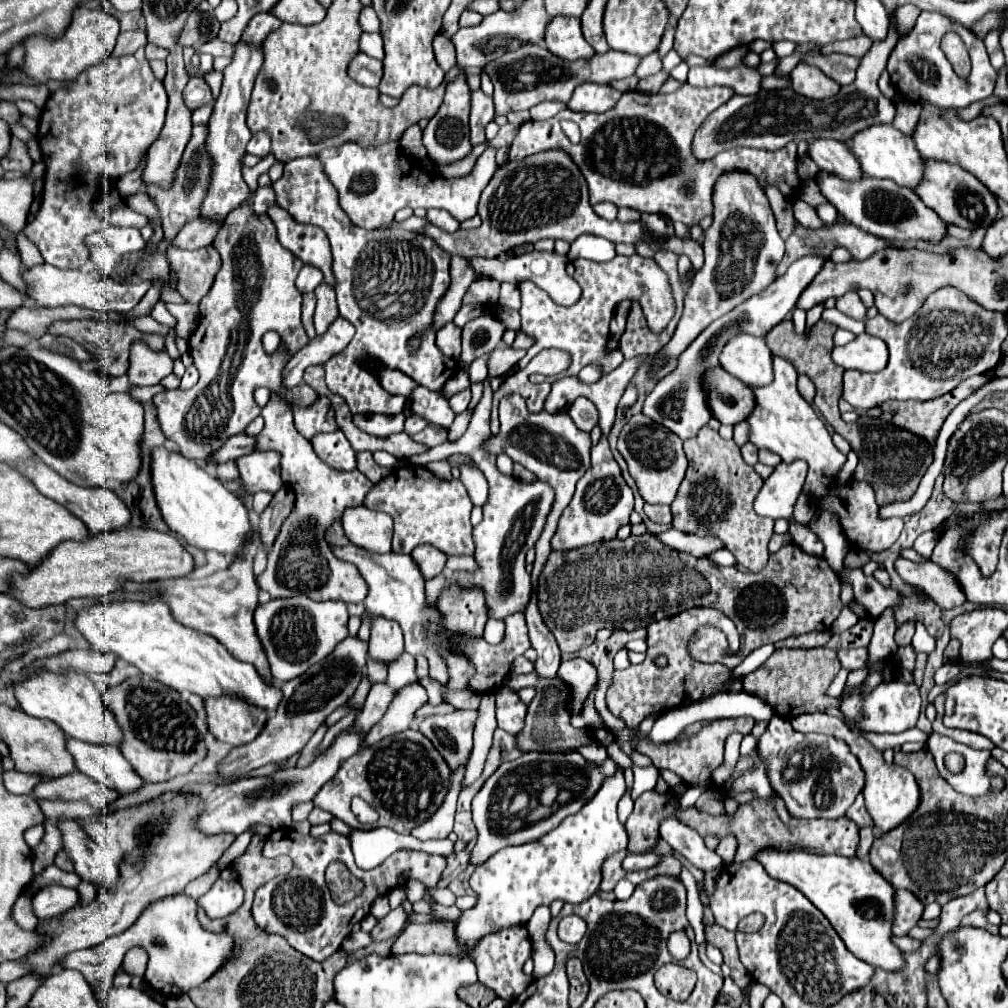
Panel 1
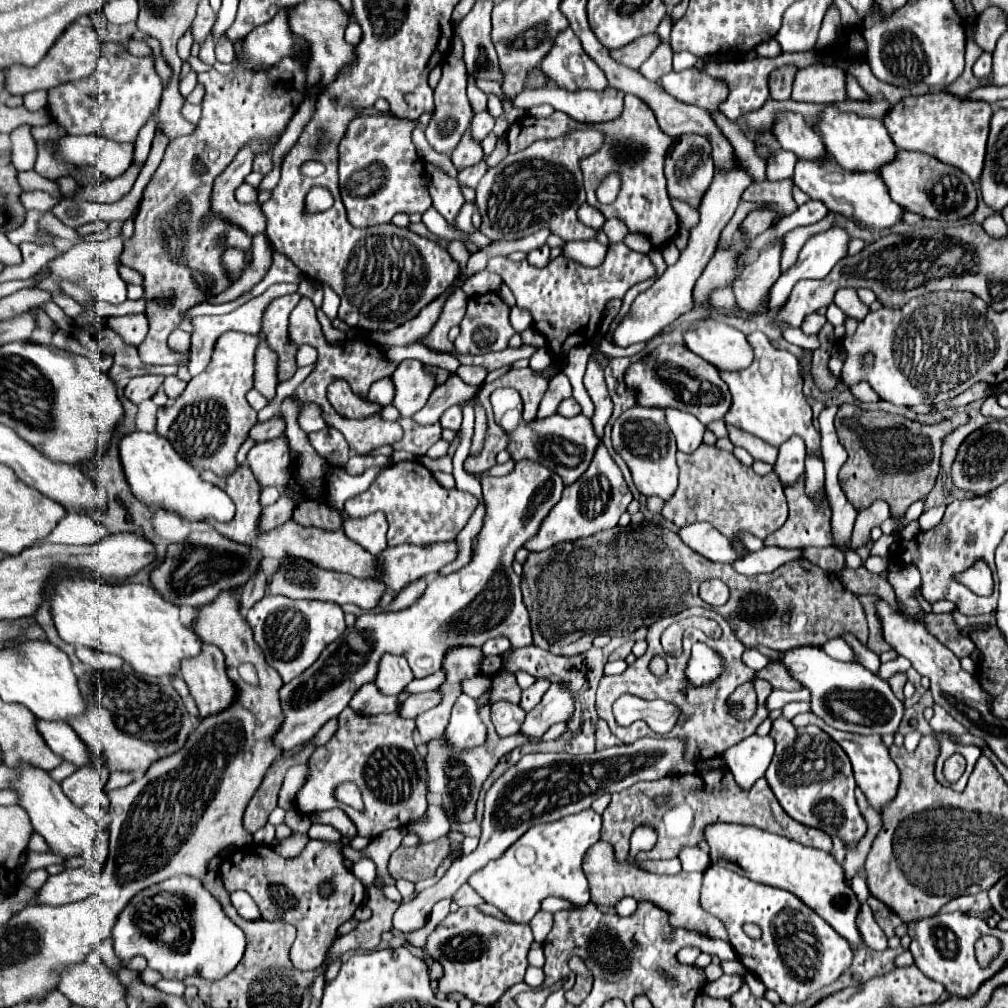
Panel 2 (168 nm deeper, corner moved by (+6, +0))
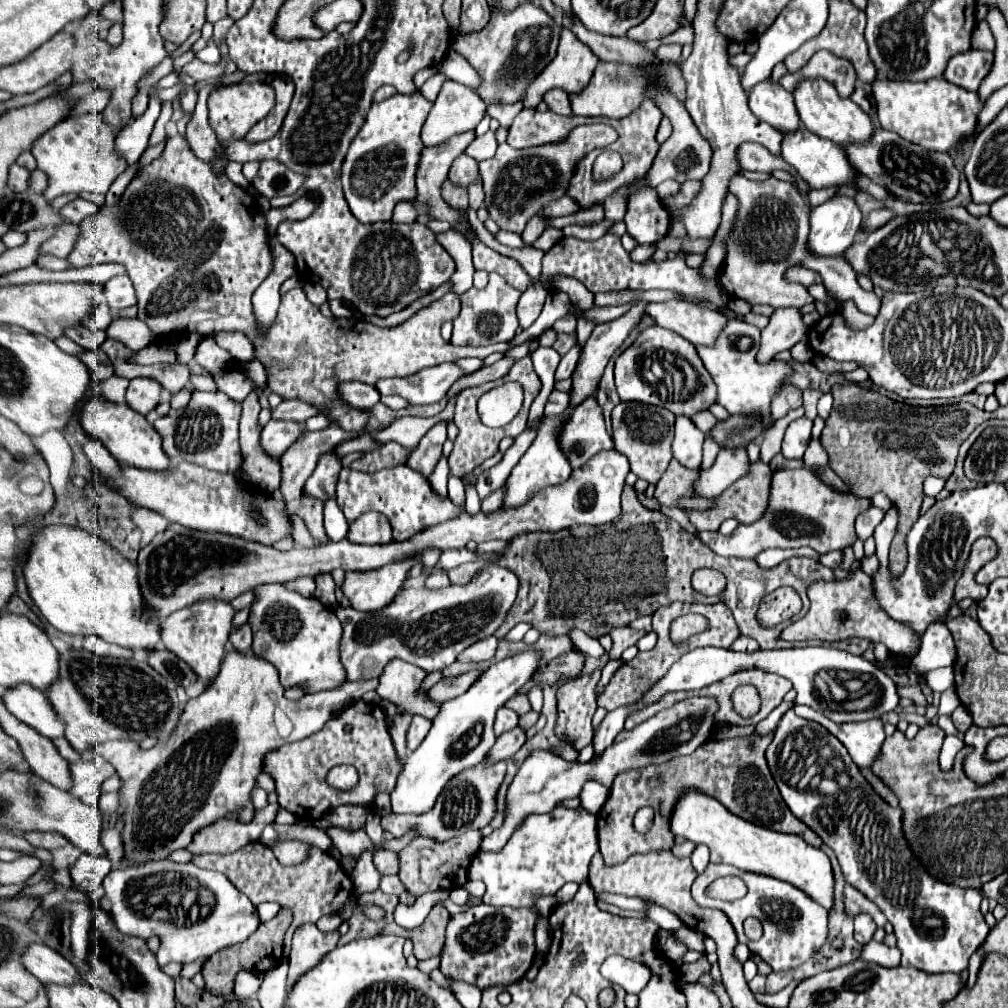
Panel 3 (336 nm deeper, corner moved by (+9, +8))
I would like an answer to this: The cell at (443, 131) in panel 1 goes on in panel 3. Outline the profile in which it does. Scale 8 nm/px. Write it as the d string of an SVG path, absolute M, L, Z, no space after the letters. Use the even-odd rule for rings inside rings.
M446 80L422 126L422 142L424 142L424 146L436 146L454 134L474 130L478 126L478 122L484 118L484 114L486 114L486 104L472 88L468 88L460 82L454 82L454 80Z

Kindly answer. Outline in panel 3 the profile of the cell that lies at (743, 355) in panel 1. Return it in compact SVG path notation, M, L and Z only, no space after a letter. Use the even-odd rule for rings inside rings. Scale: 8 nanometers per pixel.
M670 300L670 302L662 302L662 304L652 302L652 304L648 304L646 314L652 316L658 326L680 334L682 338L686 338L694 346L714 346L718 336L726 328L726 322L728 322L720 312L702 308L702 306L694 306L690 302L678 302L678 300Z

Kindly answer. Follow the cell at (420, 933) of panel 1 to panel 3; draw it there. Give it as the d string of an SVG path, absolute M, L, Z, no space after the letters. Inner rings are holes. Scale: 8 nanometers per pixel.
M482 902L452 914L446 926L446 942L438 970L450 980L462 980L480 990L494 984L508 986L520 980L532 964L536 954L534 924L536 912L530 908L494 908Z

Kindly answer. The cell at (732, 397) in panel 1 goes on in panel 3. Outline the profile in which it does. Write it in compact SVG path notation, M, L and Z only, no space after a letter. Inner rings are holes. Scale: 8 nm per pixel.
M660 326L646 328L638 340L616 358L616 390L624 402L654 404L686 416L694 416L716 402L716 384L696 348L672 330Z

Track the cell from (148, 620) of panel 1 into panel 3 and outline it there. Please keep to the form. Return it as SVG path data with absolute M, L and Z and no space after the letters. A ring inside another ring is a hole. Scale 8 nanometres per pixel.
M48 526L32 538L32 550L24 566L24 578L30 590L30 596L42 616L64 634L96 634L108 642L130 650L154 650L156 642L162 640L160 622L148 616L148 602L140 594L140 584L136 578L136 566L120 556L112 546L102 538L70 526Z

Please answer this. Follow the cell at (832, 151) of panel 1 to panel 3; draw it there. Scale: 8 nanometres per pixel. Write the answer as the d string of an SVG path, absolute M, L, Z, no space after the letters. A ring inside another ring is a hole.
M770 80L760 82L750 90L750 110L758 120L768 122L782 134L794 134L800 128L794 96Z

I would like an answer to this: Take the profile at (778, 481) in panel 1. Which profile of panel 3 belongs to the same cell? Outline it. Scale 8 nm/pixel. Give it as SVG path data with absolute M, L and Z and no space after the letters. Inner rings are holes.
M808 418L794 420L784 434L782 454L786 458L802 458L804 450L808 448L808 442L810 442L810 430L812 430L812 420L808 420Z

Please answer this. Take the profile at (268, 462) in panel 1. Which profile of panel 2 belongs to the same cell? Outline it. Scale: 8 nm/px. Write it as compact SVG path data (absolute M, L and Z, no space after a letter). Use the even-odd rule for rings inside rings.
M285 436L253 446L247 456L247 462L261 486L285 488L293 472L289 442Z

